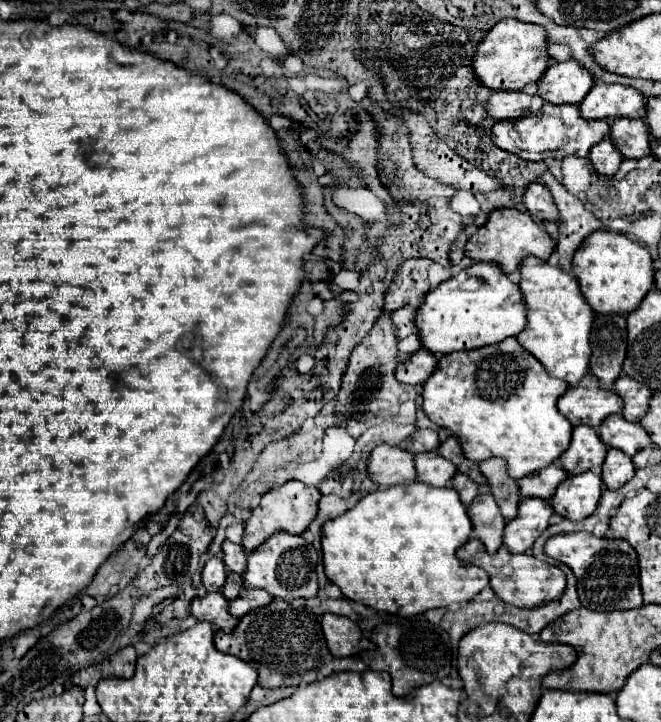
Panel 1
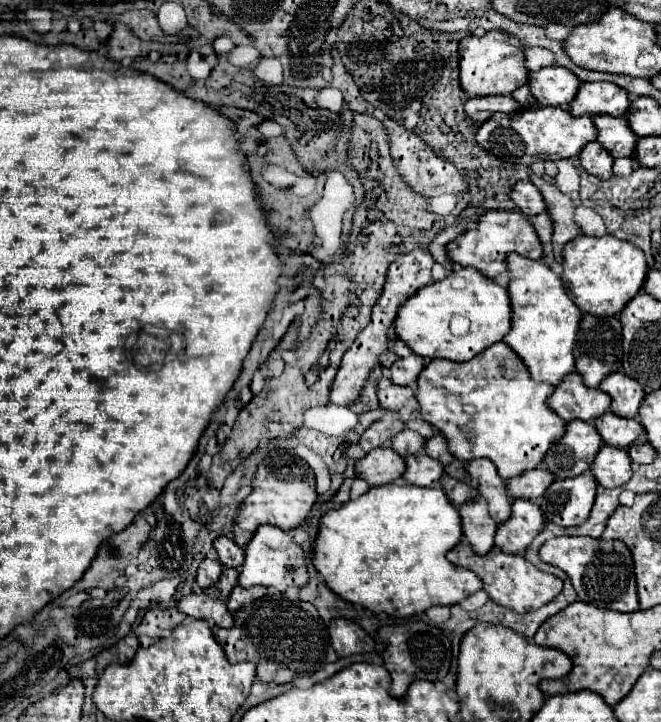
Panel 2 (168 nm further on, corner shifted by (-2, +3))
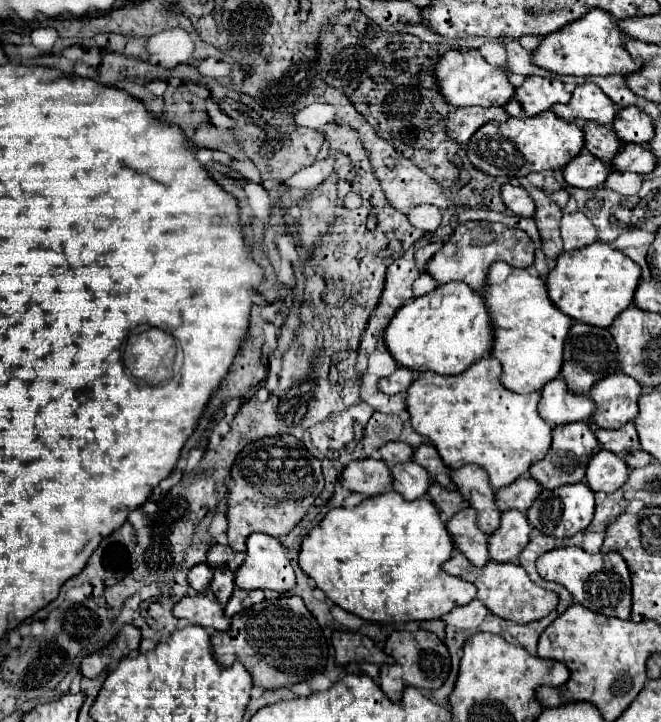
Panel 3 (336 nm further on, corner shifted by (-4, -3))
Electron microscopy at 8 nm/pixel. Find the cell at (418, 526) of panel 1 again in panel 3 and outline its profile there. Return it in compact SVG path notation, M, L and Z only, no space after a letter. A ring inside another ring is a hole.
M392 490L370 496L354 508L330 510L324 520L304 538L298 562L316 586L324 590L326 596L340 608L374 622L410 622L440 618L452 608L464 606L476 598L476 586L442 570L442 564L450 558L452 550L452 536L446 530L436 504L430 498L408 502Z

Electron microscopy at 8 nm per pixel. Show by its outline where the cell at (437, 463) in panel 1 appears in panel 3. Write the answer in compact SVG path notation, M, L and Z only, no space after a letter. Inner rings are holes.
M410 460L404 464L394 464L390 470L394 476L394 490L400 492L406 500L416 500L426 496L430 480L428 480L428 472L424 472L420 464Z

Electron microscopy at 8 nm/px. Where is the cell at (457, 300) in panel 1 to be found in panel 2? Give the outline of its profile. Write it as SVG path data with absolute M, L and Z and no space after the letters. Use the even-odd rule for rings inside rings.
M460 268L408 298L394 318L394 328L398 340L422 358L466 362L508 334L510 314L504 286L496 286L474 268Z

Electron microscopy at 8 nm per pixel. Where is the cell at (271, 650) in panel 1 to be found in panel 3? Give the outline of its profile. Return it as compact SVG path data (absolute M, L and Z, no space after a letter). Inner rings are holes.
M296 596L264 600L232 618L228 632L212 634L212 648L220 666L240 662L252 674L254 684L266 690L294 686L320 674L326 666L326 638L316 618Z

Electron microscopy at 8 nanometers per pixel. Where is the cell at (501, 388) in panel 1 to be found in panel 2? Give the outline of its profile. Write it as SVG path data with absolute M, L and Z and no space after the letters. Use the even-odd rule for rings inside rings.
M496 342L470 362L430 360L418 376L416 400L424 422L444 434L454 458L460 462L488 458L508 480L536 468L546 450L564 434L566 422L546 406L552 390L550 384L534 382L524 362L504 342ZM464 428L474 434L468 436Z

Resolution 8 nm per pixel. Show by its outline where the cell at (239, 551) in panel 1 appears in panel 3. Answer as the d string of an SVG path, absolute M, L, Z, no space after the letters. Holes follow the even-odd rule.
M212 544L212 548L208 550L208 564L214 570L220 568L228 568L228 570L238 570L240 564L244 562L244 552L236 552L230 546L222 546L222 544Z

